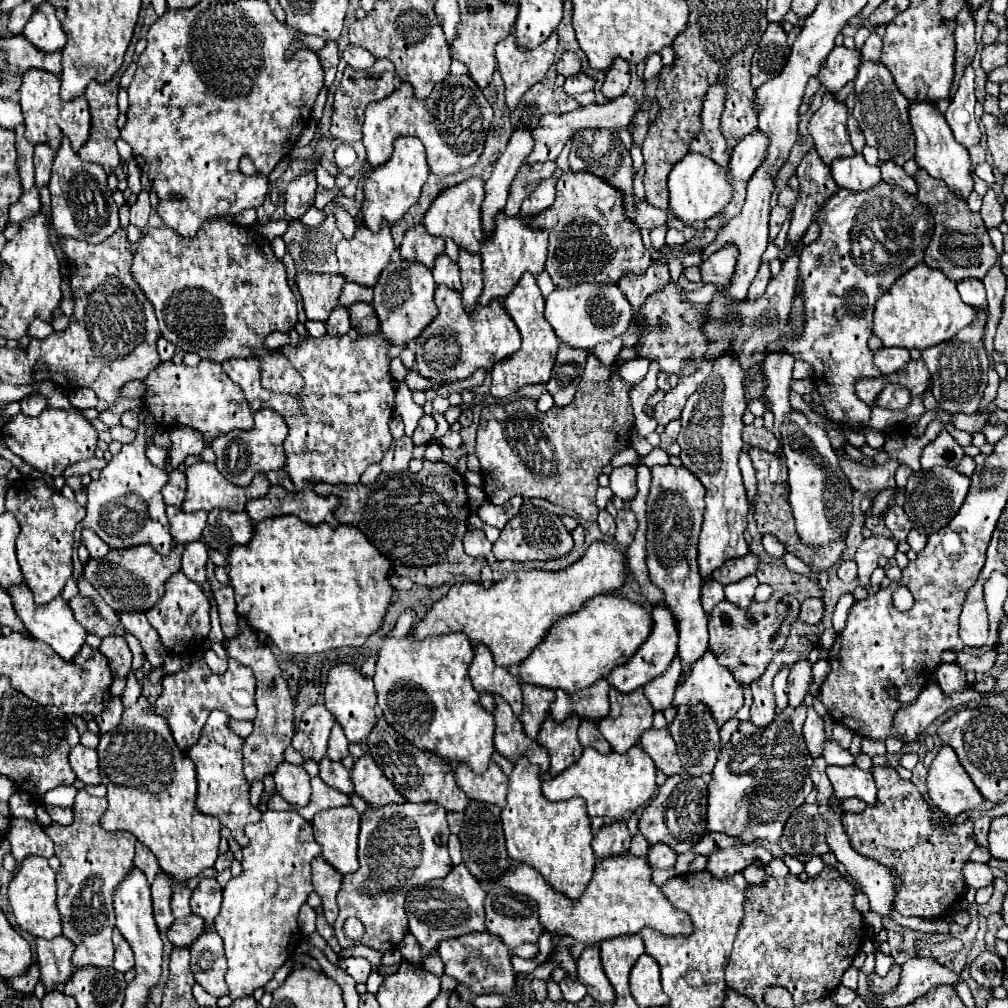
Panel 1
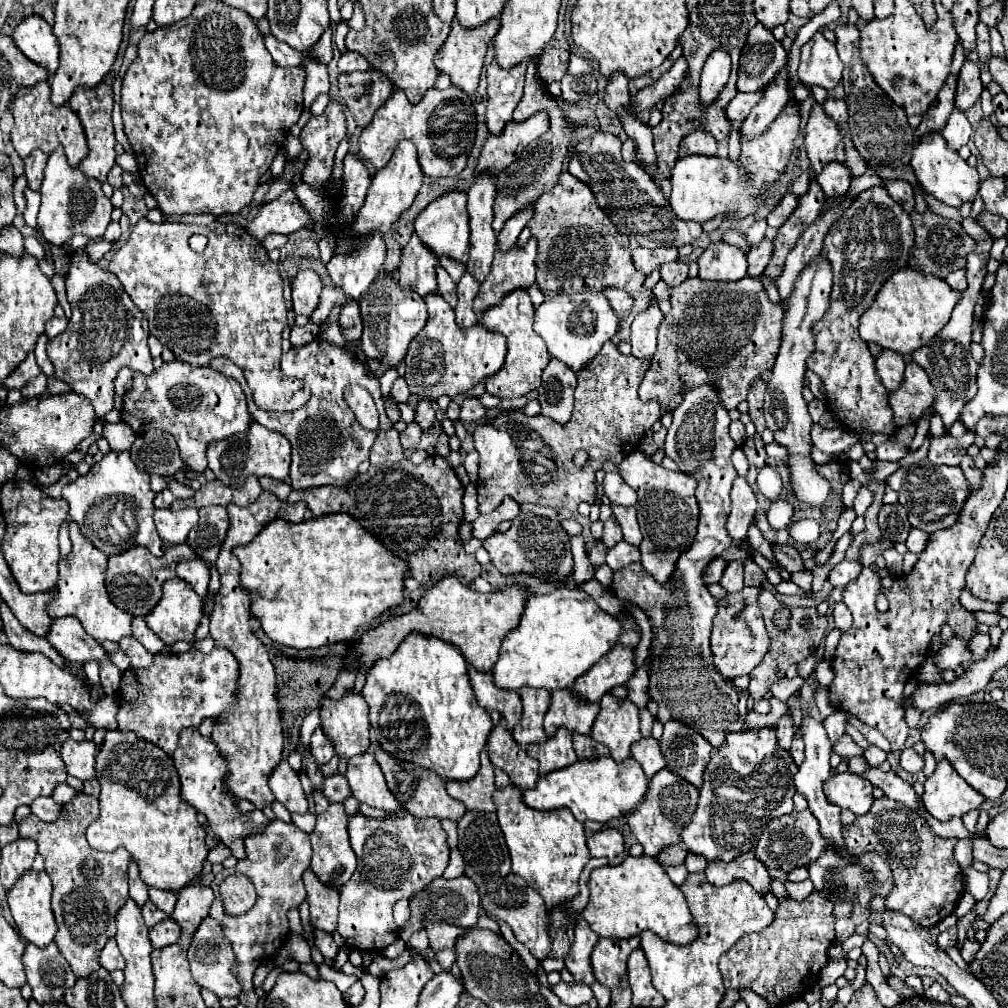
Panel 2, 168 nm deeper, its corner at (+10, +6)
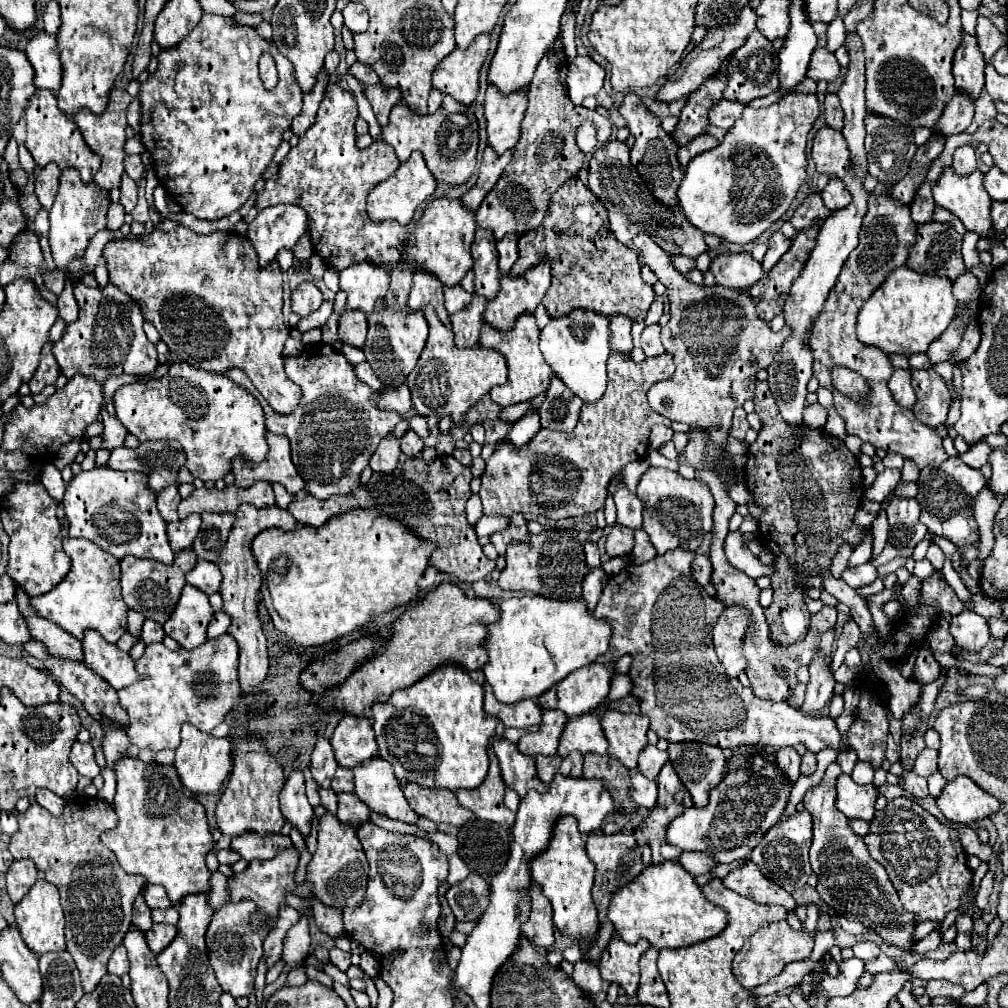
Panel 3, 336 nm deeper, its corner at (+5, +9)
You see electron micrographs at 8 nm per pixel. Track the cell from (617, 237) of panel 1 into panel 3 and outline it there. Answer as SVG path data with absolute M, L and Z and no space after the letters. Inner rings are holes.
M578 176L564 182L550 198L544 222L520 236L520 256L512 266L512 276L520 276L534 262L548 256L552 268L552 284L546 292L546 310L550 316L568 314L574 308L600 310L602 314L628 314L634 320L646 316L654 290L642 280L636 250L620 244L608 226L608 214L600 198L596 198Z

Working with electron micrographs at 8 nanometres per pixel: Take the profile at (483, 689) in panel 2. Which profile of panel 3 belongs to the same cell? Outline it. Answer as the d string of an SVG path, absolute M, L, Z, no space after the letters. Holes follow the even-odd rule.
M484 684L484 710L504 722L506 728L530 728L540 724L540 706L534 700L502 704L494 698L492 686Z

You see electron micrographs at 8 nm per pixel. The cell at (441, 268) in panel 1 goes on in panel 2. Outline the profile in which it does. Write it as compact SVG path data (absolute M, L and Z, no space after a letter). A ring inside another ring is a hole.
M437 267L437 283L439 283L439 295L455 309L457 305L457 285L453 283L453 279L449 277L449 273L443 267Z

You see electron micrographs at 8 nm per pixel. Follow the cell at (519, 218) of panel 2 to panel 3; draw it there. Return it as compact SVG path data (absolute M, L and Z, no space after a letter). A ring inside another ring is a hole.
M506 234L502 240L498 240L496 248L500 258L500 272L506 274L518 258L518 234Z

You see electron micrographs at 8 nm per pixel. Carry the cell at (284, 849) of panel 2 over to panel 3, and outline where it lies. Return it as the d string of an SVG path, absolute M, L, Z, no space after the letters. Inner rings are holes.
M288 846L276 858L272 858L272 860L252 860L244 872L228 876L226 884L228 884L230 902L240 902L244 898L252 898L258 906L258 910L250 918L252 930L264 930L266 928L270 932L276 926L278 910L286 902L286 892L292 892L292 894L296 894L300 898L308 898L308 900L312 898L312 882L304 880L302 884L296 884L296 880L294 880L296 870L298 870L298 860L300 860L298 848Z

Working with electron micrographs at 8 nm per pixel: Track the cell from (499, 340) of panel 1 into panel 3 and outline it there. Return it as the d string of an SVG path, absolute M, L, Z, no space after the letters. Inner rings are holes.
M430 306L424 308L424 314L430 326L430 334L418 358L416 370L408 374L406 380L412 392L414 410L422 416L436 418L450 414L452 420L458 424L462 420L462 414L466 414L466 410L472 404L476 404L482 398L482 394L490 392L492 386L506 382L506 358L500 352L480 344L476 344L474 348L458 348L454 342L452 328L442 324Z

